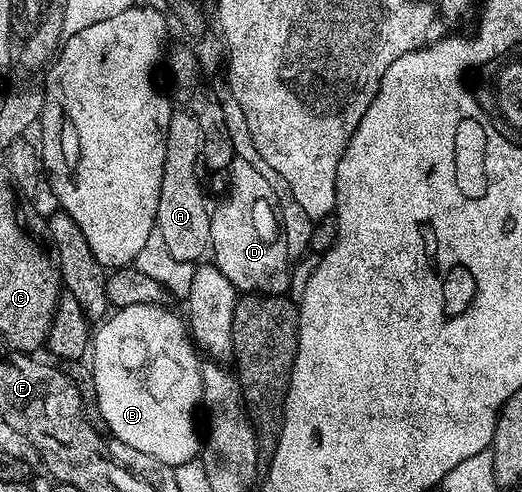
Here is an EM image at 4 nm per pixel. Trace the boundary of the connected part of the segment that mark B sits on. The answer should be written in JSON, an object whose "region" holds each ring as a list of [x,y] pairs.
{"region":[[[130,304],[130,308],[109,313],[95,327],[90,342],[90,365],[98,408],[108,425],[107,433],[122,440],[122,444],[130,444],[130,448],[138,448],[138,452],[146,452],[146,456],[154,456],[154,460],[162,460],[175,468],[193,461],[201,453],[202,438],[196,435],[195,414],[196,410],[198,414],[204,389],[200,375],[201,355],[190,337],[185,319],[168,308],[164,304]]]}

